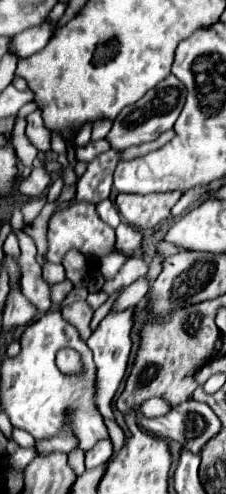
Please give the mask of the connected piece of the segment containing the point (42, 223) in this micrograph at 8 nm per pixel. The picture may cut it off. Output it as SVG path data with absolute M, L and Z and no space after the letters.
M46 204L46 206L40 210L40 214L36 216L36 220L34 220L30 226L24 226L24 228L22 228L28 236L34 238L36 248L38 248L37 261L41 265L48 262L46 257L48 252L47 227L50 216L54 214L54 208L56 208L56 204Z

